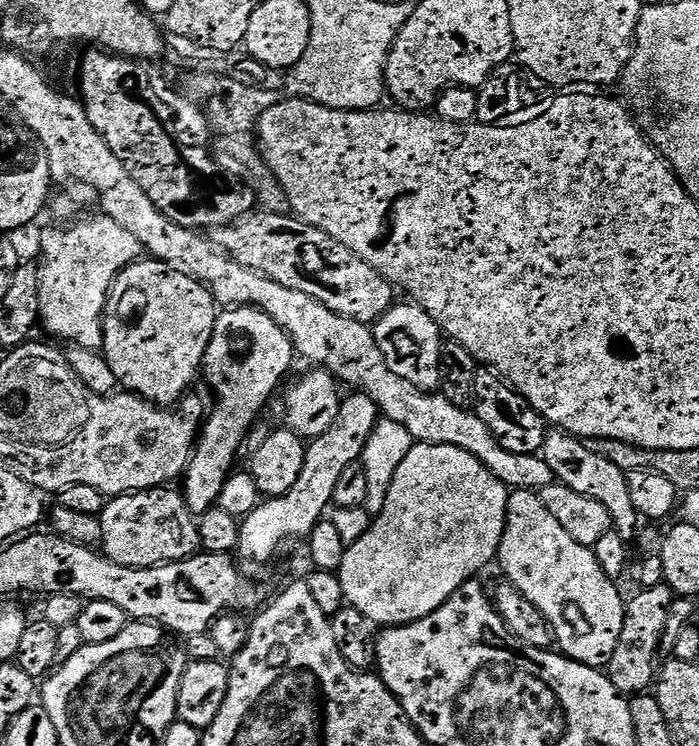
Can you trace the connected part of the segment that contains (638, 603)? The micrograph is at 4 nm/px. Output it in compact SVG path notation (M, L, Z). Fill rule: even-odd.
M662 583L653 588L640 588L633 600L627 601L622 622L622 634L618 634L618 646L614 646L614 654L608 659L606 675L610 682L625 698L644 693L653 687L658 676L658 663L661 659L659 642L666 627L670 606L674 593L667 584Z

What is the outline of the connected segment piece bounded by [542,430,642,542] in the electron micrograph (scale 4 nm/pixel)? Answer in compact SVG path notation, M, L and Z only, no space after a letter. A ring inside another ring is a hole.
M559 430L549 431L542 453L546 466L550 466L553 477L559 483L570 486L570 490L578 490L578 494L586 494L586 498L594 498L610 510L612 527L622 538L629 542L635 541L636 531L642 525L642 518L634 510L634 501L630 498L628 473L618 470L607 458L586 450L584 440L569 436Z

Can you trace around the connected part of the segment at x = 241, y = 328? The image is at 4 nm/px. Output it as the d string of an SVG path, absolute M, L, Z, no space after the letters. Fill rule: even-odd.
M230 308L221 311L216 317L214 334L208 343L208 349L204 355L202 376L208 379L212 392L217 396L216 405L211 405L206 419L203 421L195 448L192 450L192 461L183 474L182 487L184 501L193 513L203 514L219 501L222 488L228 477L237 467L236 455L248 436L248 431L256 424L260 411L268 404L268 399L276 392L276 387L284 380L288 367L294 361L294 341L285 332L270 314L266 314L261 308Z

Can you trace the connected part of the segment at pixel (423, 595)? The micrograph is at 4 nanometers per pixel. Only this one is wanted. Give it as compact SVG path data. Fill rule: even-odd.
M413 443L410 454L396 471L383 510L365 534L346 548L338 573L345 601L376 626L409 624L426 618L497 559L509 495L508 487L494 478L474 454L458 450L458 446Z

